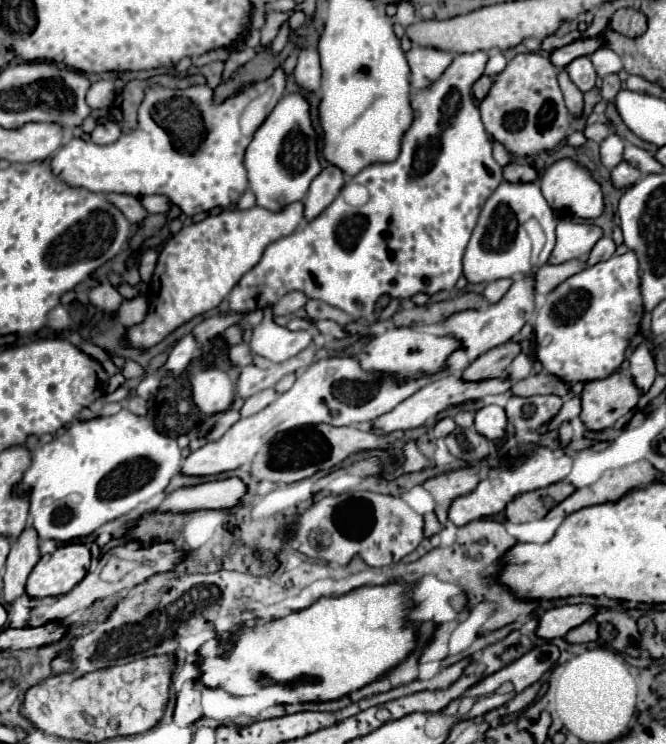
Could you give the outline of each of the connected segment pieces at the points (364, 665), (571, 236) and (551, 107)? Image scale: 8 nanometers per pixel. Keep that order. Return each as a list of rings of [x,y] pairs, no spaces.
[[[387,583],[375,587],[361,587],[341,597],[319,599],[309,609],[301,613],[291,613],[283,619],[257,625],[247,621],[247,629],[237,635],[231,645],[229,657],[217,655],[219,639],[207,641],[199,649],[199,683],[215,689],[221,687],[235,697],[243,695],[269,695],[275,703],[303,703],[303,701],[333,701],[339,697],[357,691],[379,677],[389,669],[399,665],[415,647],[415,629],[407,627],[405,619],[409,615],[411,603],[407,601],[405,585]]]
[[[559,219],[557,223],[557,245],[549,257],[549,263],[559,265],[591,253],[595,241],[603,237],[603,229],[589,223],[571,223]]]
[[[539,53],[517,55],[509,61],[507,69],[493,77],[489,95],[479,103],[481,119],[487,133],[499,141],[515,159],[535,157],[543,151],[555,149],[569,131],[571,115],[563,103],[557,85],[559,69],[551,65],[549,57]]]

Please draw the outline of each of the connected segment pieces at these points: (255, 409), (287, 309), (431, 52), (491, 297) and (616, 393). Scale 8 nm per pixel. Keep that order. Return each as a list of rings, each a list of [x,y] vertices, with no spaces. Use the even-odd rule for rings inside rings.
[[[265,389],[265,391],[261,391],[261,393],[249,397],[249,399],[245,401],[245,405],[241,407],[241,411],[239,411],[241,417],[251,417],[251,415],[259,413],[259,411],[265,409],[275,397],[277,397],[277,393],[275,393],[273,389]]]
[[[293,291],[293,293],[287,293],[283,299],[279,299],[277,305],[273,305],[273,315],[275,317],[283,317],[283,315],[293,315],[297,309],[305,307],[307,303],[307,297],[299,291]]]
[[[413,45],[411,51],[407,51],[407,61],[411,67],[411,85],[419,91],[427,89],[427,85],[433,85],[443,75],[447,65],[451,65],[453,55],[447,51]]]
[[[499,279],[499,281],[493,281],[493,283],[489,283],[487,287],[485,287],[485,291],[483,291],[483,297],[487,299],[487,303],[497,303],[505,293],[507,293],[507,289],[511,287],[511,279]]]
[[[623,371],[603,381],[585,383],[581,393],[581,421],[589,431],[609,429],[637,407],[639,397],[641,391],[635,387],[633,377]]]

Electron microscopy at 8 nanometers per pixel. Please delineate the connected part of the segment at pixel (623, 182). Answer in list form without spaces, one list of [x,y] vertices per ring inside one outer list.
[[[621,161],[617,167],[611,169],[611,181],[617,189],[625,189],[625,187],[635,185],[635,181],[639,181],[639,177],[641,177],[639,169],[629,165],[627,161]]]

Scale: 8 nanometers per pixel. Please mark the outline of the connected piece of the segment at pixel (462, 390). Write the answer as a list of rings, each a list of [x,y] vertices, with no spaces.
[[[445,375],[445,377],[439,377],[431,383],[427,383],[425,387],[417,389],[411,397],[407,397],[405,401],[401,401],[393,411],[377,417],[375,421],[369,423],[369,427],[375,431],[375,433],[393,433],[393,431],[407,431],[407,429],[415,429],[415,427],[421,427],[427,419],[435,417],[439,411],[447,409],[449,405],[455,405],[455,403],[463,403],[463,401],[469,401],[469,399],[481,399],[485,395],[503,395],[511,389],[511,381],[507,377],[501,377],[501,379],[487,379],[487,381],[479,381],[479,383],[467,383],[467,381],[461,381],[453,375]]]

